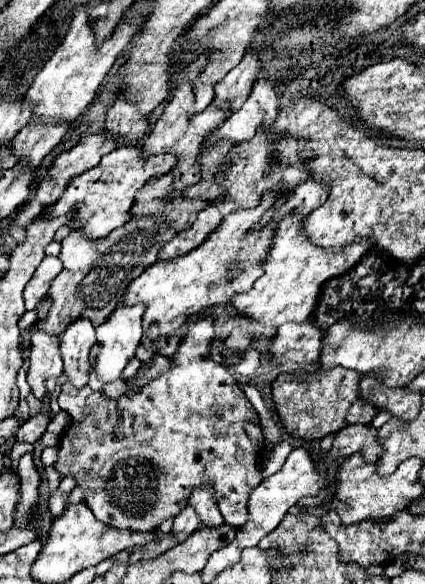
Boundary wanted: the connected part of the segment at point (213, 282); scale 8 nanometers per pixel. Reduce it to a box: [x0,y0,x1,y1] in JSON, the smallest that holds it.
[123,189,283,337]

